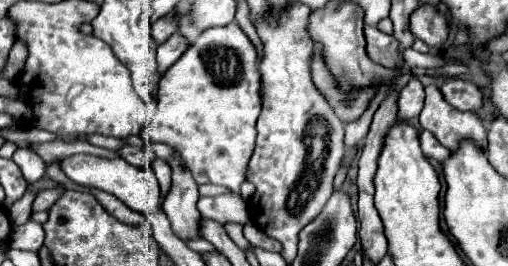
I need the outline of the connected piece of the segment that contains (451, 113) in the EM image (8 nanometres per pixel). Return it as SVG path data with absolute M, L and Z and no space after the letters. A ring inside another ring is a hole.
M426 86L426 100L420 112L420 126L430 130L436 140L448 150L456 150L458 142L464 138L472 138L476 144L486 148L486 130L476 114L452 110L448 102L444 102L438 86Z

